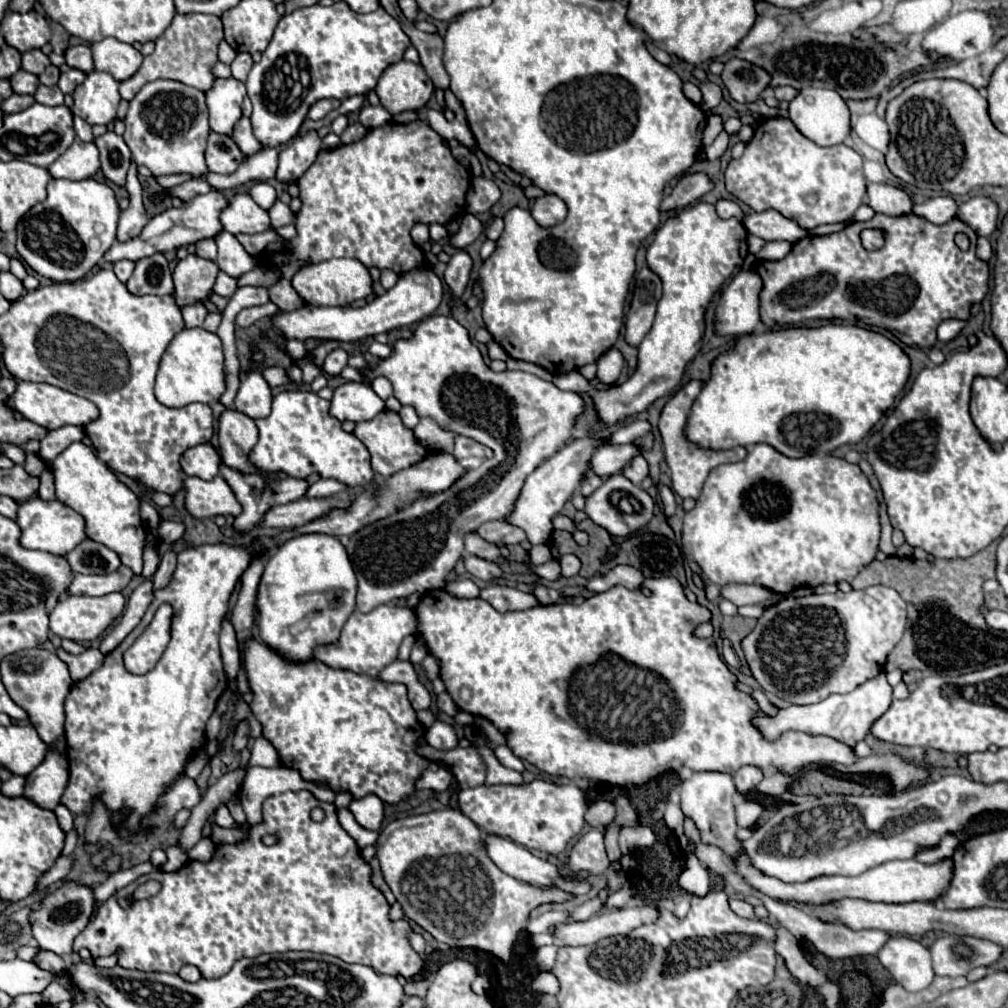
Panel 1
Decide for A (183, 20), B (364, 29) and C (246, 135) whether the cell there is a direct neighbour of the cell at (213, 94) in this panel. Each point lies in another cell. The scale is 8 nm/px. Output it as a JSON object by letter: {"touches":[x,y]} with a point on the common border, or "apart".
{"A":{"touches":[211,85]},"B":{"touches":[245,88]},"C":{"touches":[235,124]}}

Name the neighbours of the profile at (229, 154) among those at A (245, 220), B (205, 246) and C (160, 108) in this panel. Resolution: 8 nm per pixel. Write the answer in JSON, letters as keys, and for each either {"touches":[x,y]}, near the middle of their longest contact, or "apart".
{"A":"apart","B":"apart","C":{"touches":[205,149]}}

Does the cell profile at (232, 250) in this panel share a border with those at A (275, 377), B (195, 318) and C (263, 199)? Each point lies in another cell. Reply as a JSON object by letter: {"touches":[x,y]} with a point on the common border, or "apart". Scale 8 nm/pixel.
{"A":"apart","B":"apart","C":"apart"}

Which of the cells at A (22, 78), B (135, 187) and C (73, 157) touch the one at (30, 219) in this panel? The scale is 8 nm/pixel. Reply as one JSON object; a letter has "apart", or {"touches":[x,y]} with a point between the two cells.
{"A":"apart","B":{"touches":[117,224]},"C":{"touches":[71,179]}}

